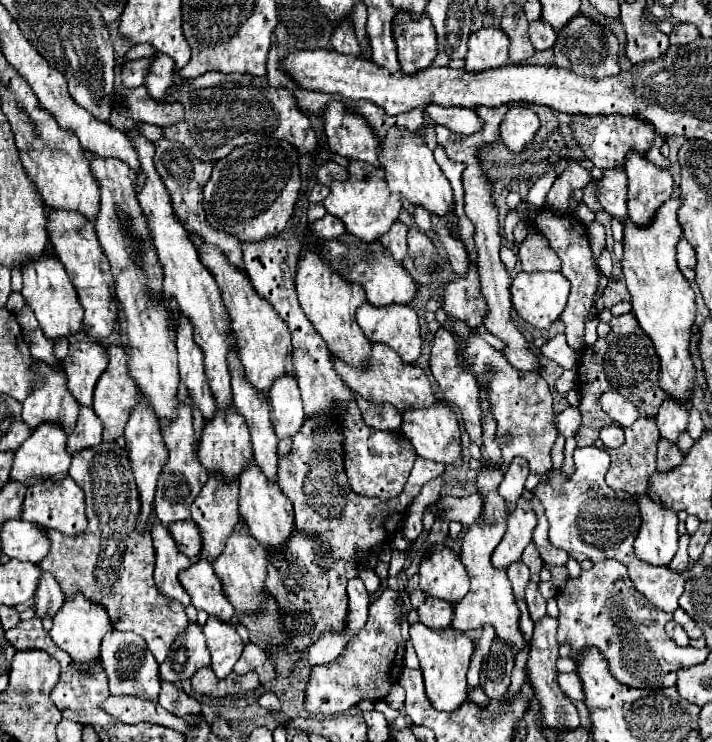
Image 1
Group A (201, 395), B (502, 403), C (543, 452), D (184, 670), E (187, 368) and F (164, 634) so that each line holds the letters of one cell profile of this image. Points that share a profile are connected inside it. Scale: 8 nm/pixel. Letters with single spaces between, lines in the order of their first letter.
A E
B C
D
F

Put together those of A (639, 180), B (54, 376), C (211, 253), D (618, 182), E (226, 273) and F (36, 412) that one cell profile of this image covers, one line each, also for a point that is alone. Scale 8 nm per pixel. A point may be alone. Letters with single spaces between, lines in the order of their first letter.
A
B F
C E
D

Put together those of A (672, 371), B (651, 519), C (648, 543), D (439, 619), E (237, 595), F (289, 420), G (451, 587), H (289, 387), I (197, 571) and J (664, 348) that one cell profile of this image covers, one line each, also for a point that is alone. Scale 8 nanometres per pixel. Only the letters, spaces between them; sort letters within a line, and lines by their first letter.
A J
B C
D
E
F H
G
I

